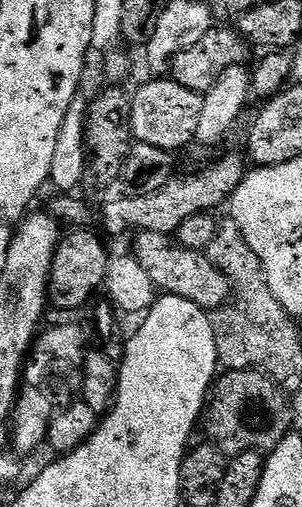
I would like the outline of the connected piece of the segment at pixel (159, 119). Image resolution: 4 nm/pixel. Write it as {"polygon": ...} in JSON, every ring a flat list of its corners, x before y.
{"polygon":[[170,77,154,78,148,83,139,84,135,91,131,96,132,108,128,111,135,142,158,145,158,149,180,153,188,142,191,144,195,140,198,117,202,117,204,104,201,92,186,89]]}

